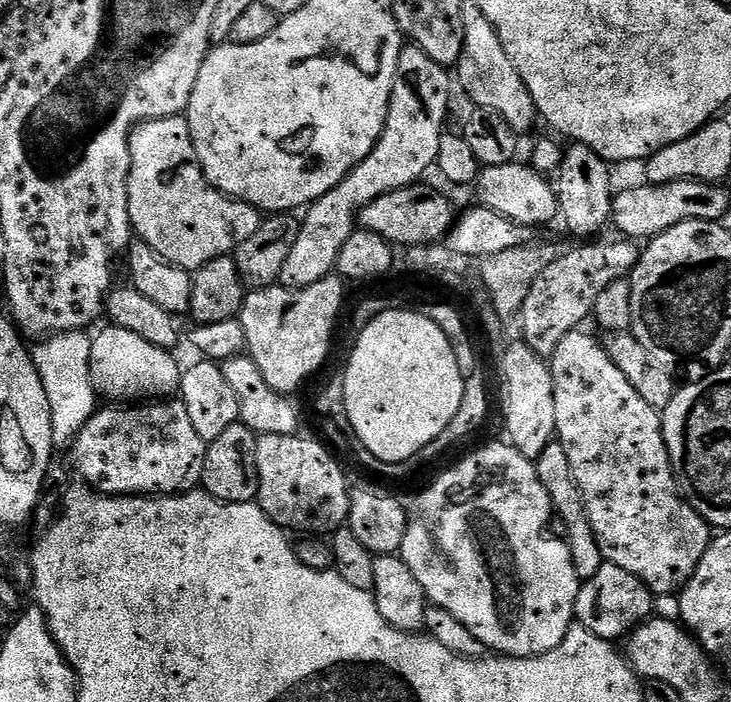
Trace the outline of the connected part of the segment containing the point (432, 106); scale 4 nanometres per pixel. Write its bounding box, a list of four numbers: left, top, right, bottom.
[280,44,454,288]

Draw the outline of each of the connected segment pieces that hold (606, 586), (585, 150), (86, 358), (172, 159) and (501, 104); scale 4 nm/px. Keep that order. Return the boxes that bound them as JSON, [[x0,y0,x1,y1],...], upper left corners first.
[[575,562,654,642],[554,143,614,238],[34,331,98,441],[128,115,262,270],[458,2,538,134]]

